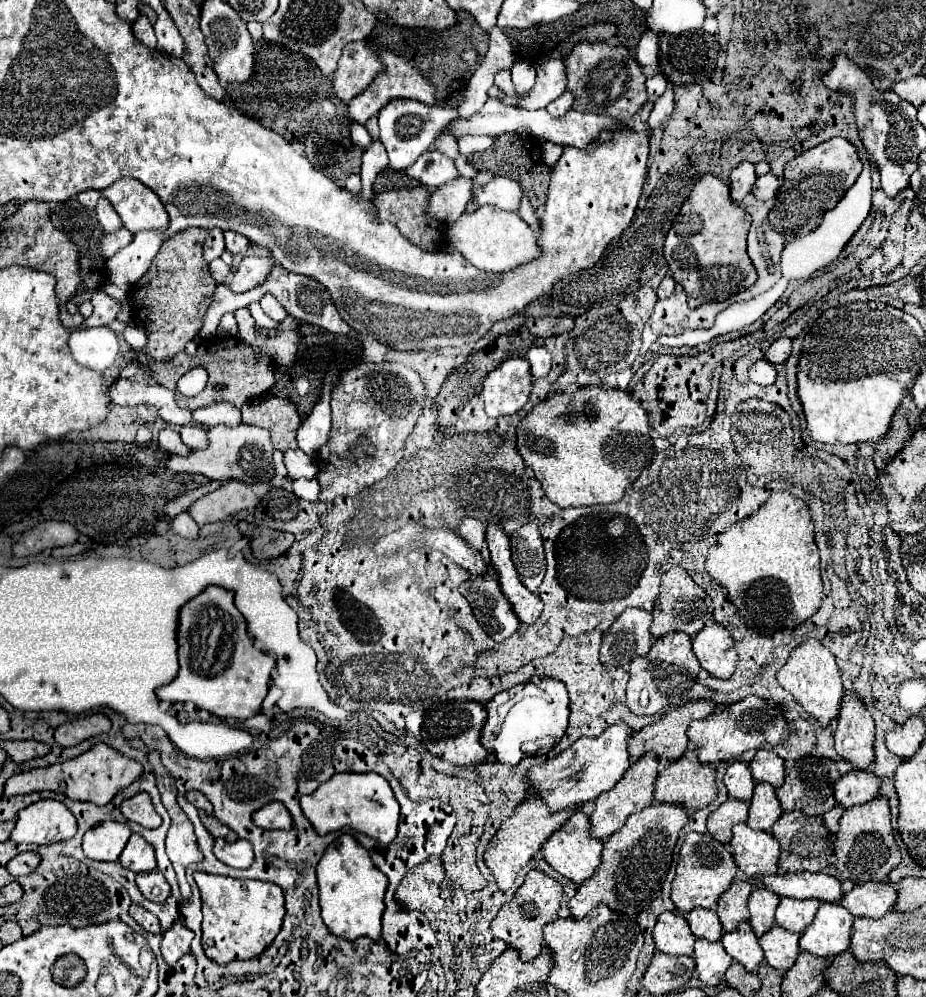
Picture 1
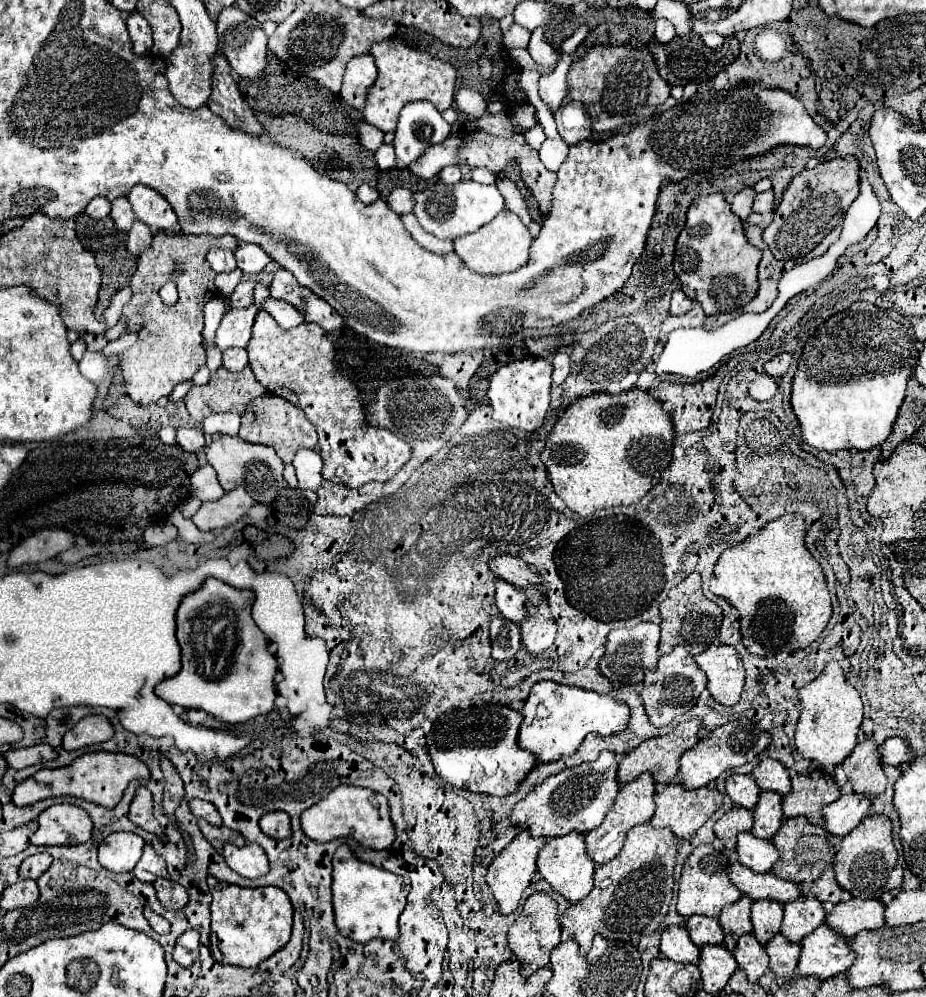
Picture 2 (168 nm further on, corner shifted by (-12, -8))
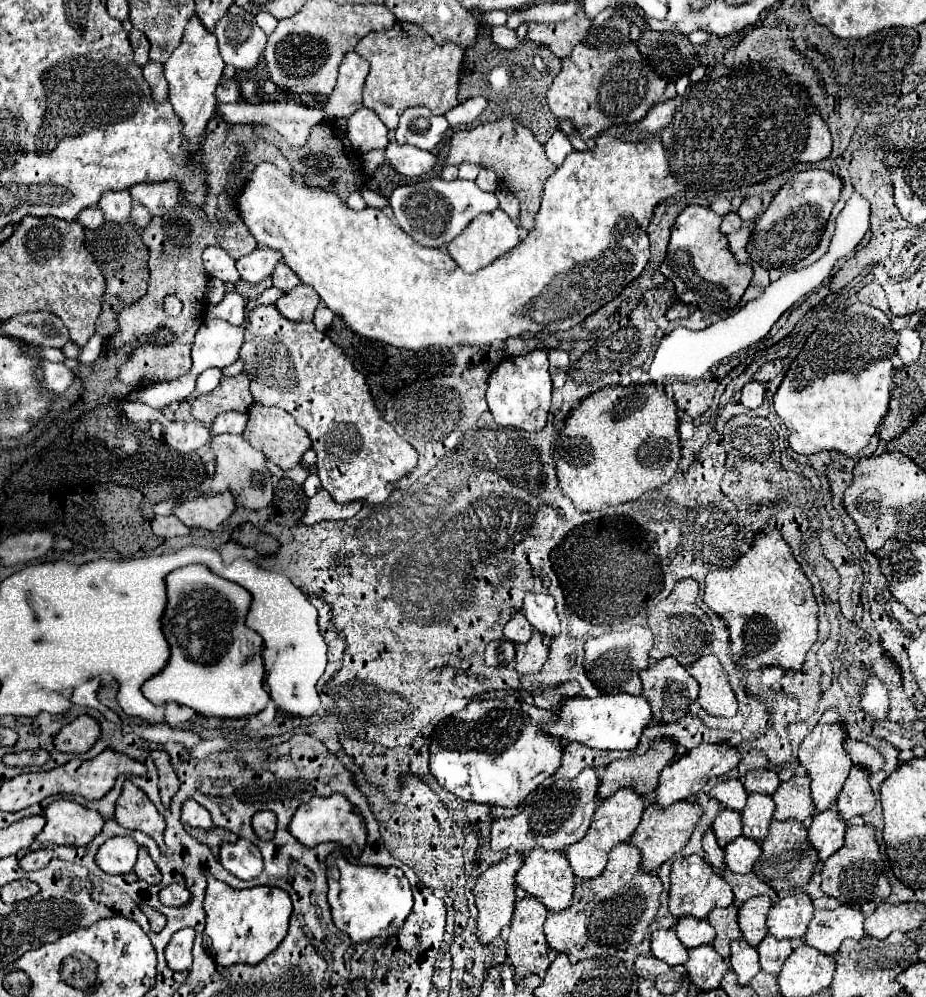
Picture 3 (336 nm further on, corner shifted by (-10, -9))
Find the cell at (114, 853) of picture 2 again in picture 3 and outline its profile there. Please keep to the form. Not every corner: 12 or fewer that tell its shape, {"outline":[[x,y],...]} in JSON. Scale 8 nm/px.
{"outline":[[113,837],[97,851],[97,867],[109,875],[131,873],[139,845]]}

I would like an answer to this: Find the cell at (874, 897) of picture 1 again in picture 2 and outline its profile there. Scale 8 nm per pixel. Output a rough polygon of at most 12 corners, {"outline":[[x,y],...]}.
{"outline":[[851,898],[829,910],[827,926],[853,938],[885,924],[881,900]]}

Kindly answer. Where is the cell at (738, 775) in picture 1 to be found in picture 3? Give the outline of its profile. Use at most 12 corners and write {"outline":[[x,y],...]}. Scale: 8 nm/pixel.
{"outline":[[739,779],[709,789],[721,805],[741,811],[747,791]]}

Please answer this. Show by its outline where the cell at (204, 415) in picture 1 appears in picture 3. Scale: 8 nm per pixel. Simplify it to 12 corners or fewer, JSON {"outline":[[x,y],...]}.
{"outline":[[221,413],[211,431],[213,435],[245,431],[245,413]]}

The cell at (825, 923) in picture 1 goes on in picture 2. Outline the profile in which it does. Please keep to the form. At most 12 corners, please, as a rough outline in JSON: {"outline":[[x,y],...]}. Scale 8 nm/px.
{"outline":[[821,926],[801,940],[797,972],[827,980],[853,964],[849,940]]}

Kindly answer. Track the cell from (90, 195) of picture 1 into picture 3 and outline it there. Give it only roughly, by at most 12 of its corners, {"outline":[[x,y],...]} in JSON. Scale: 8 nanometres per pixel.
{"outline":[[97,207],[83,209],[77,219],[87,229],[97,229],[105,221]]}

